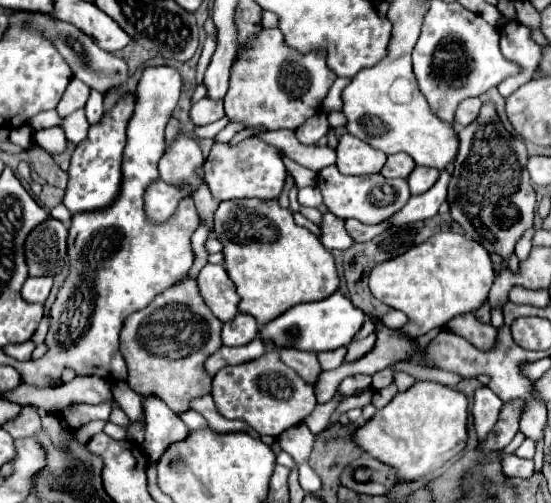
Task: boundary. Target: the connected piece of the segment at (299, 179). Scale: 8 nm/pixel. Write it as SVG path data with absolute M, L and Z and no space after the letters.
M281 152L281 158L283 164L287 166L287 170L289 170L289 174L295 178L295 182L297 182L297 186L299 188L303 188L303 186L311 186L311 184L315 184L315 172L311 172L311 170L307 170L307 168L303 168L303 166L299 166L297 162L293 162L289 156L286 156L284 152Z

